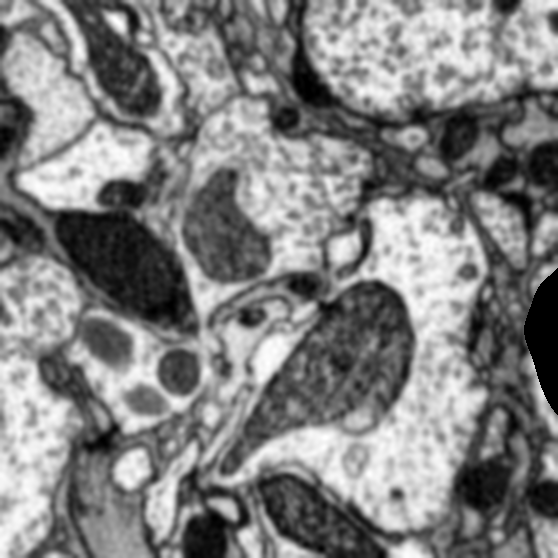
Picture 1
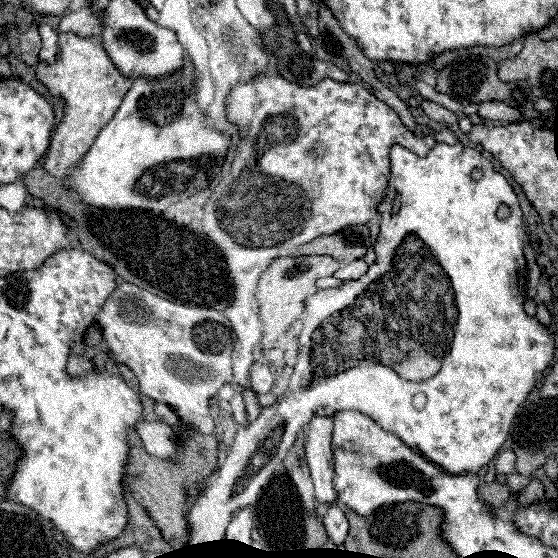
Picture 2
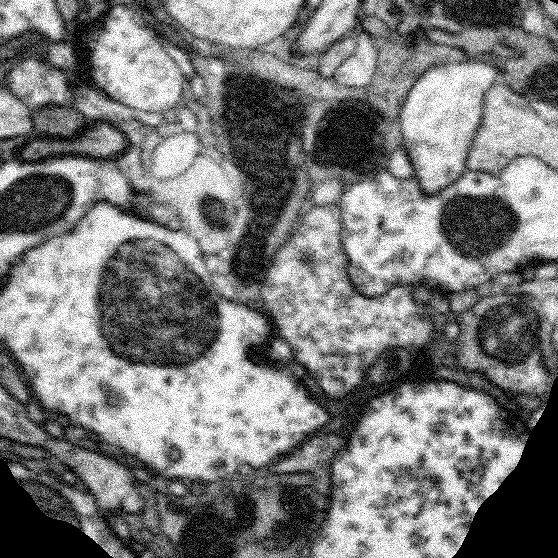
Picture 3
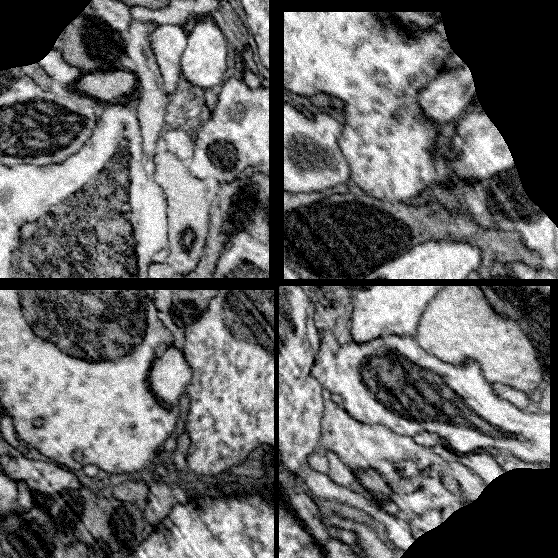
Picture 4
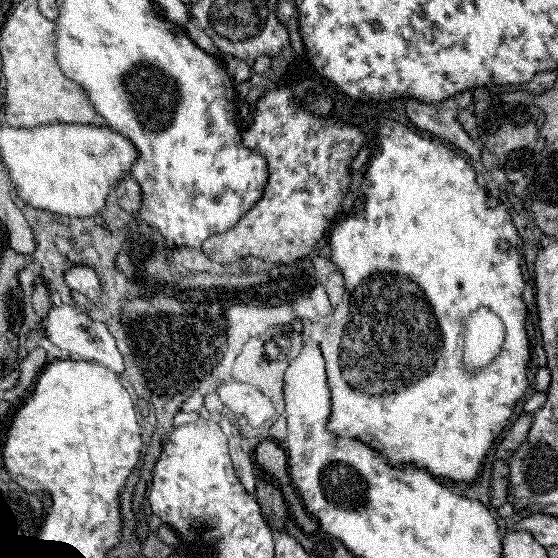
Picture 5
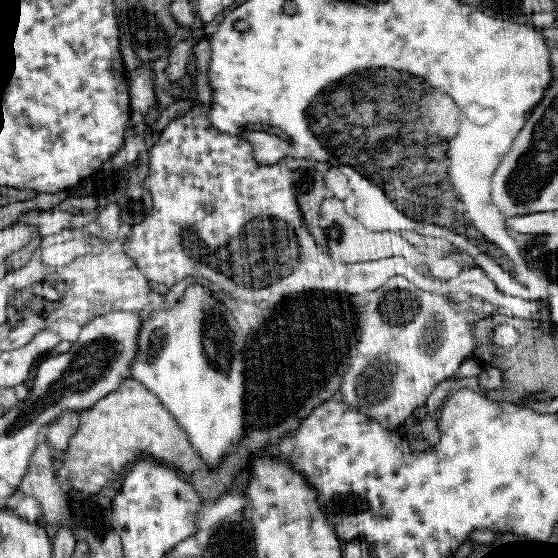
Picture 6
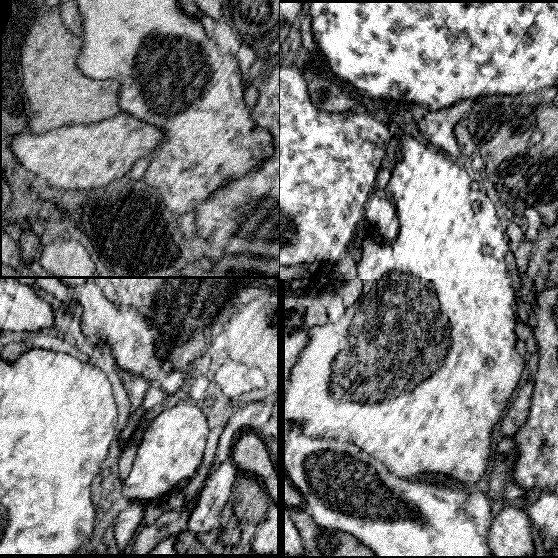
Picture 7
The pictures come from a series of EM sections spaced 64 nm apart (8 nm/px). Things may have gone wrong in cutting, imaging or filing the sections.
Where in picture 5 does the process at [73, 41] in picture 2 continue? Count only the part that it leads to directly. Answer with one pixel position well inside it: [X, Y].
[37, 91]

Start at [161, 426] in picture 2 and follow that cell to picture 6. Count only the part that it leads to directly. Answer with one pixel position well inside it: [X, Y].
[490, 377]

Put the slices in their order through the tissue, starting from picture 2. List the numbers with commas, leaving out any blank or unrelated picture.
2, 6, 1, 4, 7, 3, 5

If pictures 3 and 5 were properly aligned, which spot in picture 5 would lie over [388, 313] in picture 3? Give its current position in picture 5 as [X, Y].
[269, 132]

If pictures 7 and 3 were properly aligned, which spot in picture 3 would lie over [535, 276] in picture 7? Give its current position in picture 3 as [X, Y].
[125, 483]

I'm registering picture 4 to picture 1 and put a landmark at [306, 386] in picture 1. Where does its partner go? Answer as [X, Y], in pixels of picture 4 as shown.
[96, 216]

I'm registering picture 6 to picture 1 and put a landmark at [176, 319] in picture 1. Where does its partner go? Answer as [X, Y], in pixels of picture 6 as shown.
[346, 309]

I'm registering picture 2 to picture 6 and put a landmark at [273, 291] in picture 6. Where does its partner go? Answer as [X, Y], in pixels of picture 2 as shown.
[212, 230]

